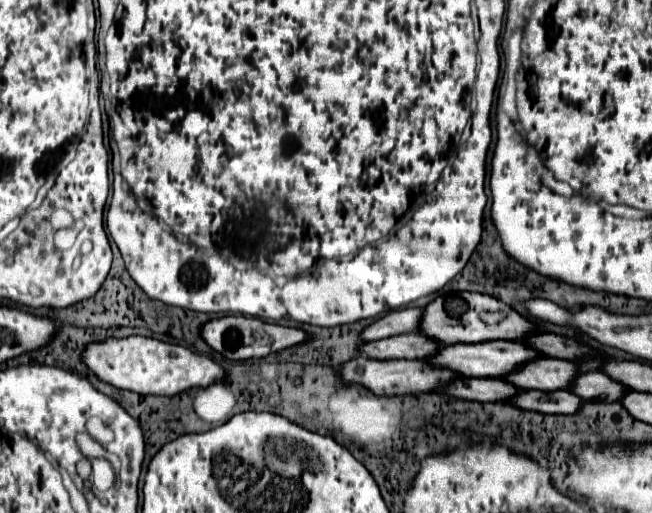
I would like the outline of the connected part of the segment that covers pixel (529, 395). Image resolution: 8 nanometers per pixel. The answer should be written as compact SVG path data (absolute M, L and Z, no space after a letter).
M520 391L512 403L524 409L552 415L578 413L584 405L584 401L572 391Z

